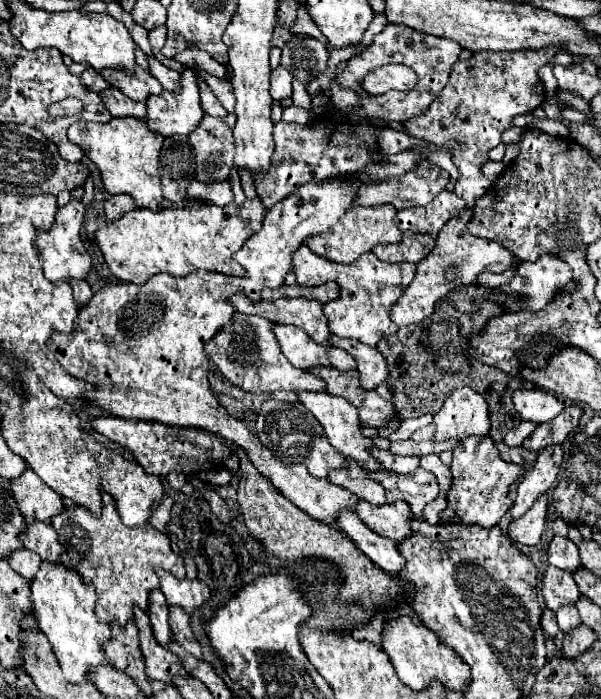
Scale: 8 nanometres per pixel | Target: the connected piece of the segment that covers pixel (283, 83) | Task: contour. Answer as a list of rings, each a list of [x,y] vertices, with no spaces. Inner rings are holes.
[[[278,66],[270,74],[270,94],[274,100],[282,100],[292,96],[292,74],[284,68]]]

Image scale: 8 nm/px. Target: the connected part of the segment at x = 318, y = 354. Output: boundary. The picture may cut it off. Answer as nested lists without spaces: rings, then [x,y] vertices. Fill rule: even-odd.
[[[274,324],[272,332],[280,344],[282,354],[300,370],[314,366],[334,366],[338,370],[354,370],[356,362],[340,348],[324,348],[314,340],[308,340],[308,334],[300,328]]]

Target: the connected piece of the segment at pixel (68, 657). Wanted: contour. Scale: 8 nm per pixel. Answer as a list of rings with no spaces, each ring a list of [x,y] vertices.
[[[42,562],[38,574],[30,582],[30,602],[34,608],[34,616],[38,620],[40,630],[46,634],[62,674],[68,682],[86,682],[90,666],[106,664],[104,652],[100,652],[100,644],[108,640],[110,628],[106,622],[100,622],[94,614],[96,592],[90,584],[84,584],[76,570],[66,568],[62,564]]]

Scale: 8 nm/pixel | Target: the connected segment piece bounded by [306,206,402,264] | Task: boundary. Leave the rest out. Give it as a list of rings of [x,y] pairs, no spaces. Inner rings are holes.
[[[356,206],[350,208],[344,218],[332,226],[332,230],[324,232],[324,234],[314,234],[306,238],[306,246],[316,252],[318,256],[324,256],[332,262],[340,262],[340,264],[352,264],[360,254],[370,252],[376,244],[392,244],[392,242],[400,242],[402,232],[396,228],[394,224],[394,216],[396,216],[396,208],[392,206],[380,206],[380,208],[366,208],[366,206]]]

